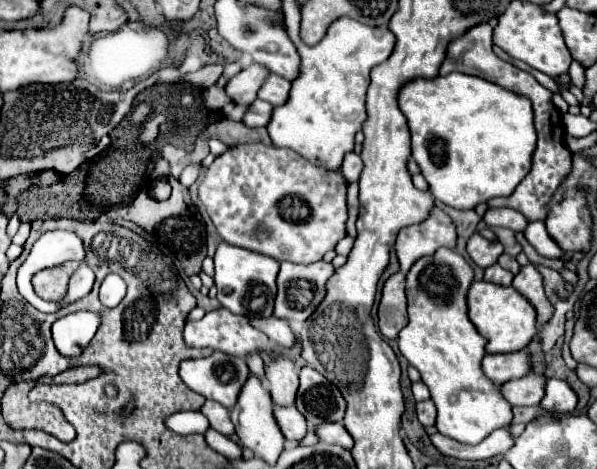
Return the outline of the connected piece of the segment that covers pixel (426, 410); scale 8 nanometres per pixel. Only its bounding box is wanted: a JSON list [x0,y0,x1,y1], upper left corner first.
[417,400,437,426]

